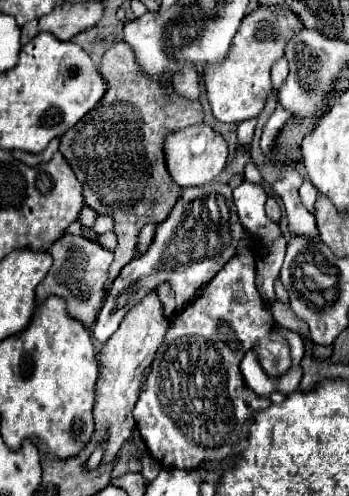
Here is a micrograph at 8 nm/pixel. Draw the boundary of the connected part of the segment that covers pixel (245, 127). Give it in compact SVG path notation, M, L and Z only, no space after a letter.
M256 118L240 122L238 124L238 142L240 144L250 144L250 140L254 136L254 128L256 128Z

